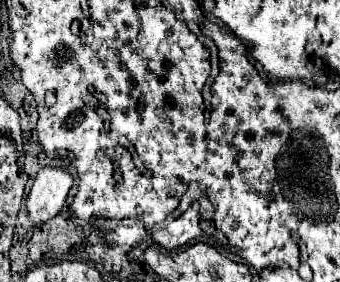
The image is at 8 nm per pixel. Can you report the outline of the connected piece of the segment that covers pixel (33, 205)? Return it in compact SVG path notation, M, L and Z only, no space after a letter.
M50 166L42 168L26 200L28 216L34 222L46 222L54 218L62 210L72 184L74 184L74 178L68 170L50 168Z

